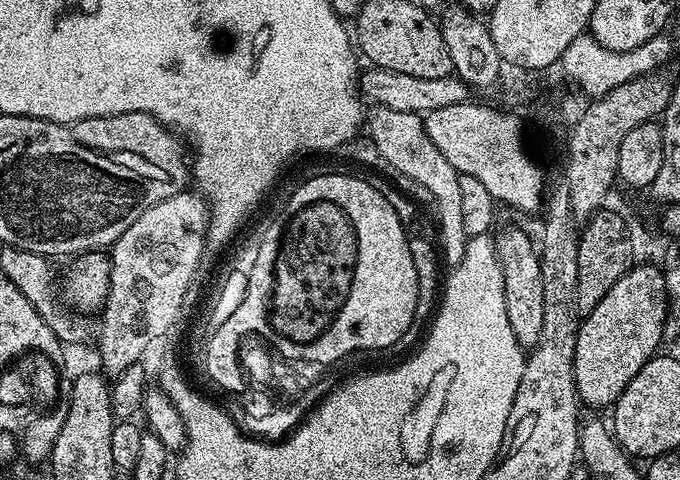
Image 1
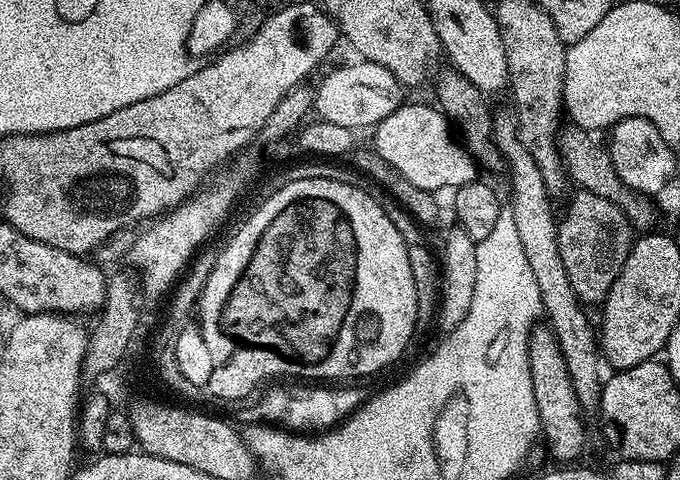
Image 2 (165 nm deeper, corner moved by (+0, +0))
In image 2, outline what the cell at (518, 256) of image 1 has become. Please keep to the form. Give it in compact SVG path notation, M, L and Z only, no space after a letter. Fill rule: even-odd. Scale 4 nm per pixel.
M537 326L528 336L528 361L530 382L534 382L534 402L538 406L542 440L548 443L548 452L556 462L576 462L584 452L588 432L584 429L582 409L578 394L570 382L570 370L566 370L566 358L562 358L560 343L551 327ZM544 327L544 328L543 328Z

